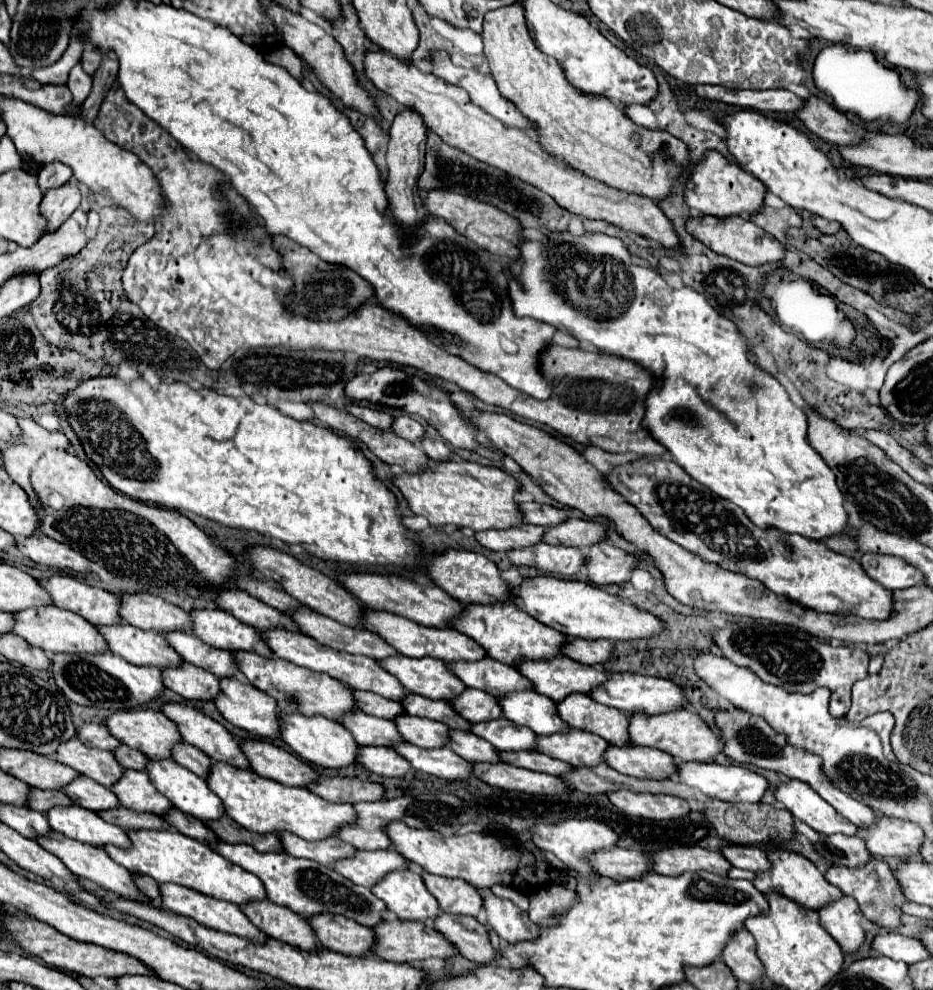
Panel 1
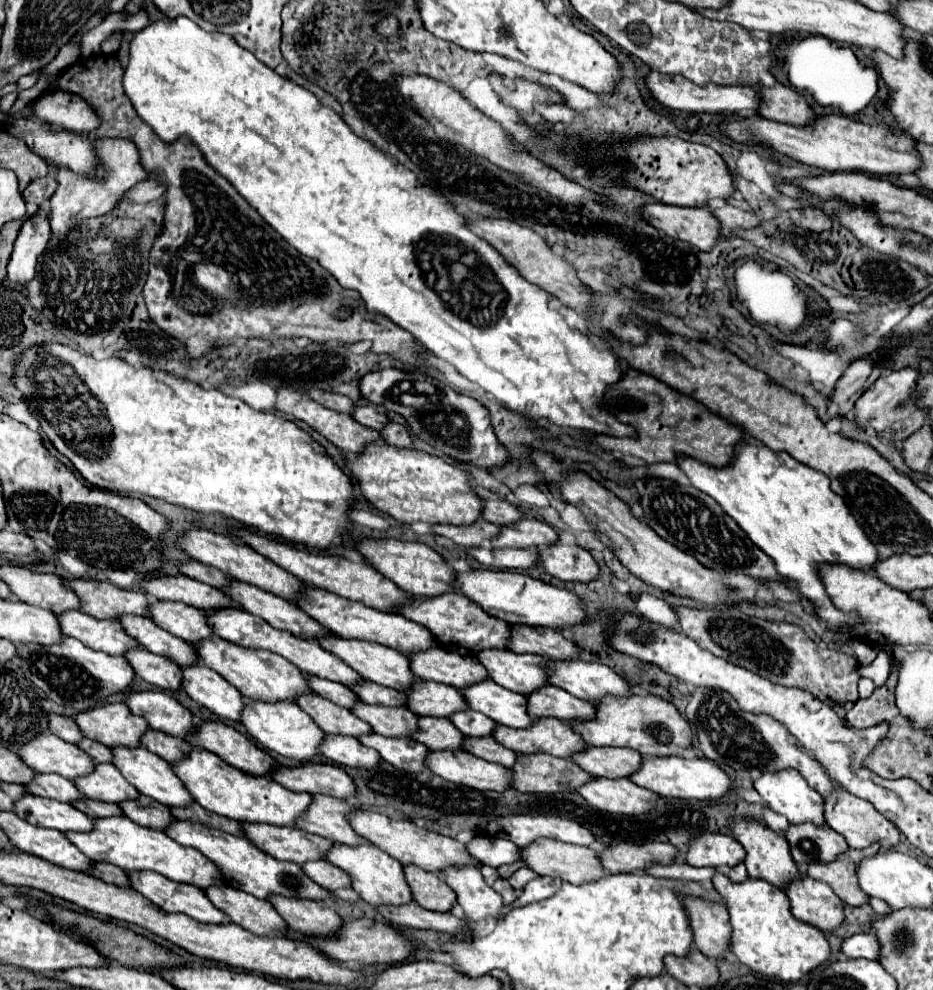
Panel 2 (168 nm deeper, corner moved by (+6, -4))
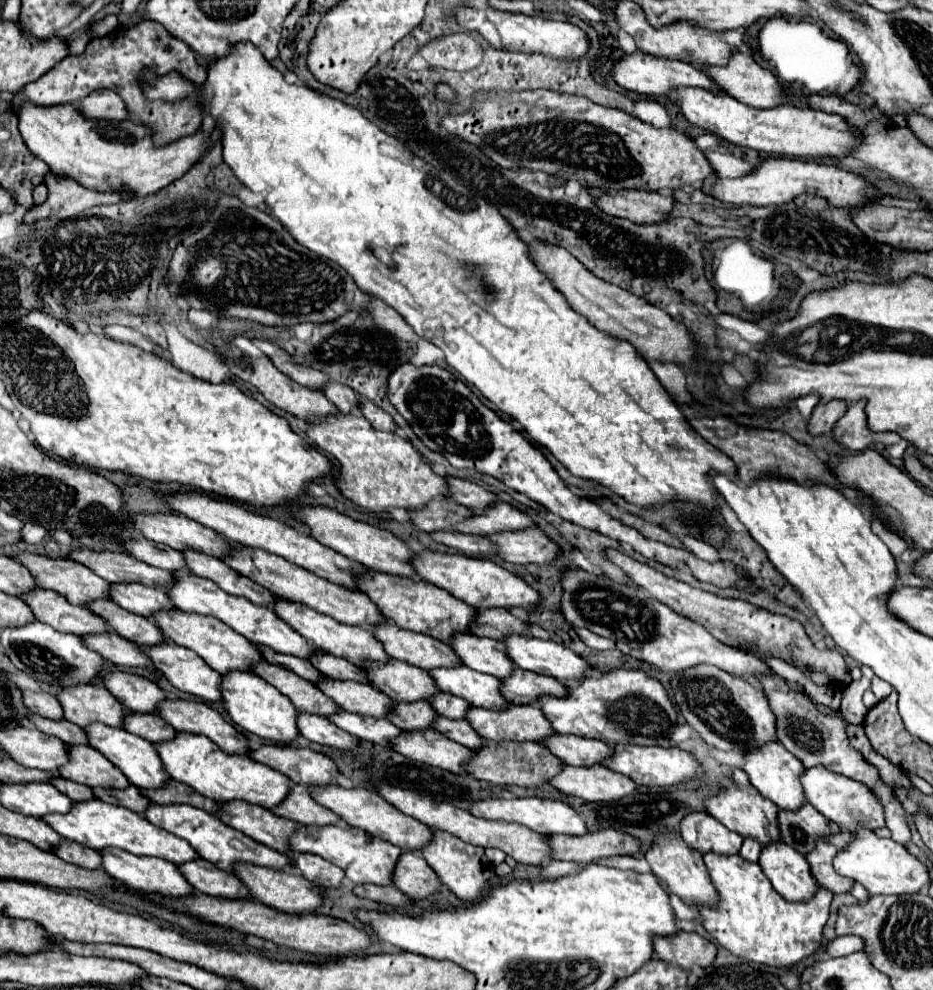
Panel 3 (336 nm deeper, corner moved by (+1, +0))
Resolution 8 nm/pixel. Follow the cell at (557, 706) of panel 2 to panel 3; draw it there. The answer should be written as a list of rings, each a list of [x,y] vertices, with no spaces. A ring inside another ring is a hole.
[[[513,667],[511,675],[503,679],[503,695],[509,703],[529,705],[535,703],[541,695],[565,695],[565,687],[547,675],[537,675],[533,671],[525,671],[521,667]]]

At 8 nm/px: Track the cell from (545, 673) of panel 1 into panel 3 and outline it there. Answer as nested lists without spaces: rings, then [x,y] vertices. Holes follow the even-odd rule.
[[[459,631],[453,633],[451,647],[463,665],[481,673],[489,673],[497,679],[505,679],[513,669],[513,661],[509,661],[505,655],[505,645],[501,641]]]

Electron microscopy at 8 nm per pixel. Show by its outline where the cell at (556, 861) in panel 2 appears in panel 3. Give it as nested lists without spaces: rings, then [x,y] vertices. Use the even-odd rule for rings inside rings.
[[[373,783],[375,791],[393,807],[397,807],[401,813],[421,821],[423,825],[431,827],[431,829],[441,829],[447,831],[455,837],[459,837],[465,843],[477,845],[477,847],[497,847],[501,851],[505,851],[507,855],[511,855],[517,863],[525,863],[525,865],[541,865],[549,859],[549,845],[545,843],[545,835],[539,835],[535,831],[529,831],[527,827],[519,825],[519,823],[507,823],[507,821],[491,821],[491,819],[477,819],[475,815],[471,815],[469,811],[457,809],[451,803],[441,803],[441,801],[433,801],[427,795],[409,791],[409,789],[401,789],[401,787],[393,787],[387,783]]]

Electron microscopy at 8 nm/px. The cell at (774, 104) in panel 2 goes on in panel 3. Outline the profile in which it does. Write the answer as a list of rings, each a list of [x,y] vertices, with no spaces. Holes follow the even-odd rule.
[[[733,51],[733,59],[725,67],[699,67],[721,87],[741,103],[751,107],[775,107],[775,99],[785,101],[783,89],[771,71],[759,67],[751,55],[743,51]]]

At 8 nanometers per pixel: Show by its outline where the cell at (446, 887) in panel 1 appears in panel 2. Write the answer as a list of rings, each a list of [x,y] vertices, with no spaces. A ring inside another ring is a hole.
[[[406,865],[404,873],[414,901],[420,907],[426,907],[430,911],[450,911],[452,905],[456,905],[456,893],[444,883],[440,875],[428,873],[416,865]]]

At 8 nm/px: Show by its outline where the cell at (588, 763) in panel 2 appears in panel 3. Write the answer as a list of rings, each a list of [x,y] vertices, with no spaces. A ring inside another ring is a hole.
[[[553,733],[545,737],[543,745],[563,763],[583,765],[583,767],[599,765],[605,759],[609,759],[613,753],[613,747],[603,741],[577,737],[577,735],[561,735],[561,733]]]

